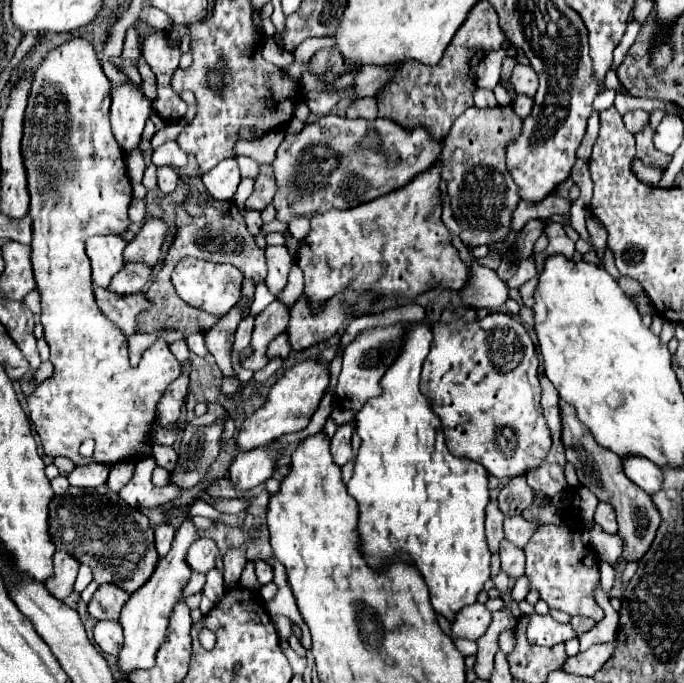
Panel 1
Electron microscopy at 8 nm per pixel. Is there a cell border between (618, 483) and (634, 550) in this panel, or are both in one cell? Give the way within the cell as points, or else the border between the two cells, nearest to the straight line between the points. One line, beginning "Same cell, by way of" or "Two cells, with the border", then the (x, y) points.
Same cell, by way of (628, 518)

